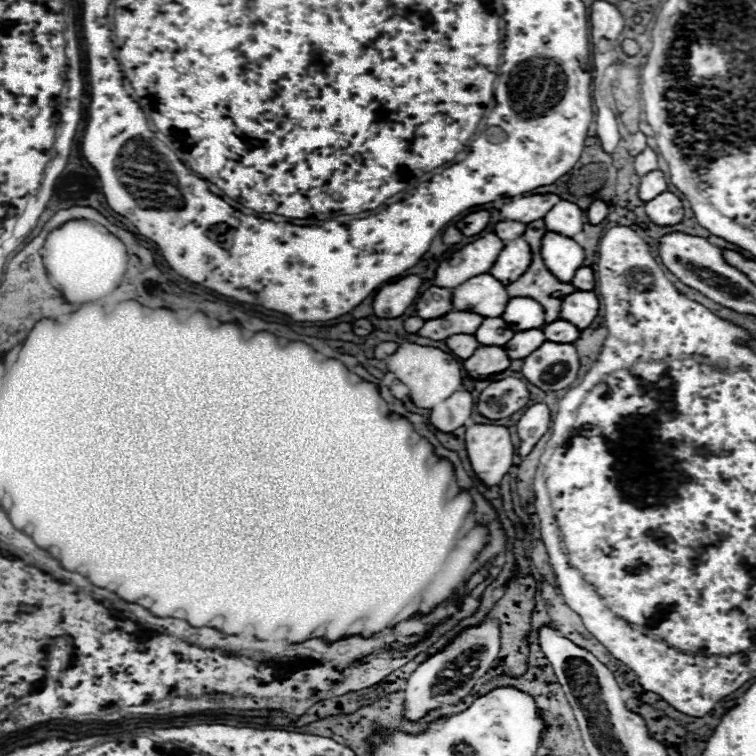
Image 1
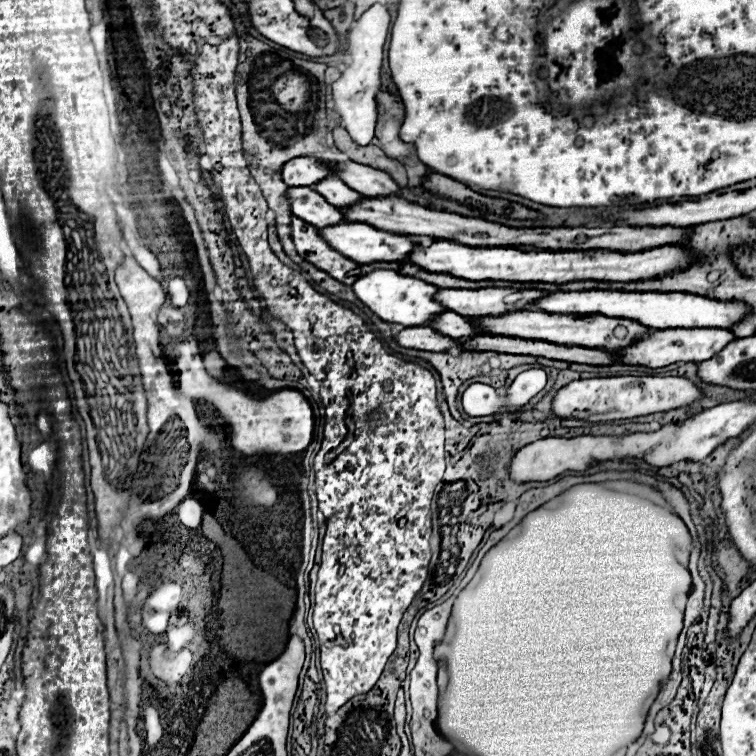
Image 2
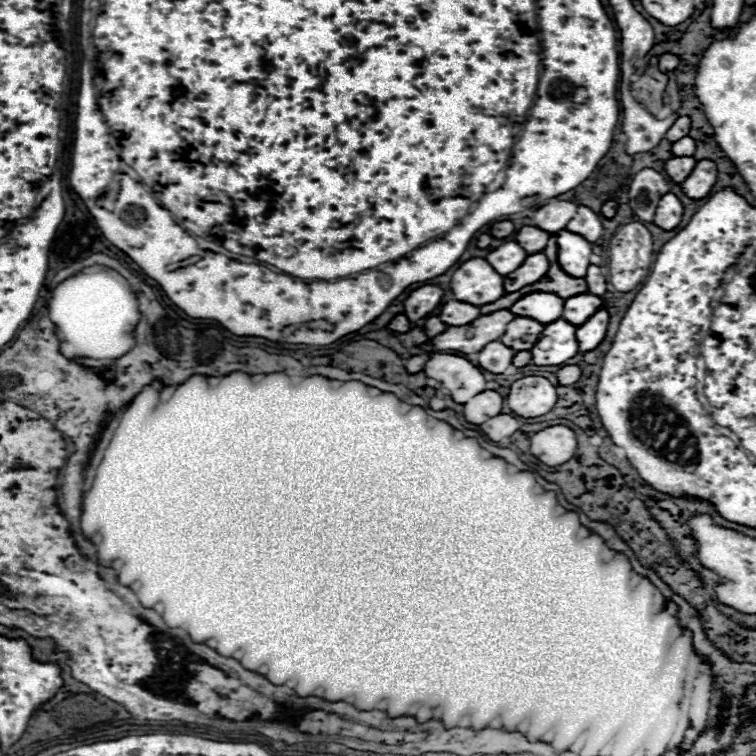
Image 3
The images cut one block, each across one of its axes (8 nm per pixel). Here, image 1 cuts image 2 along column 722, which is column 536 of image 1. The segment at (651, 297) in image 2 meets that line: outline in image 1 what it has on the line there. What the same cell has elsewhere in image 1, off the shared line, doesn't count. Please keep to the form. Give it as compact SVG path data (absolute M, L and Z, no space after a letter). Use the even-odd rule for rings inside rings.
M510 298L506 310L502 314L508 324L512 324L514 332L522 332L528 328L542 328L544 324L544 308L532 298Z

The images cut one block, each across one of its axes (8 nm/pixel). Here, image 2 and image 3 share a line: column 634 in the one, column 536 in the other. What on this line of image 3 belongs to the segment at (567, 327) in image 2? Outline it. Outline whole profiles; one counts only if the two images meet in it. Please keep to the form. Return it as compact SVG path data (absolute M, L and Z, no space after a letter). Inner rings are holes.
M518 316L506 326L506 332L504 332L504 336L500 336L500 342L508 344L508 348L512 348L516 352L518 350L530 350L532 344L536 344L542 328L544 326L540 322Z

